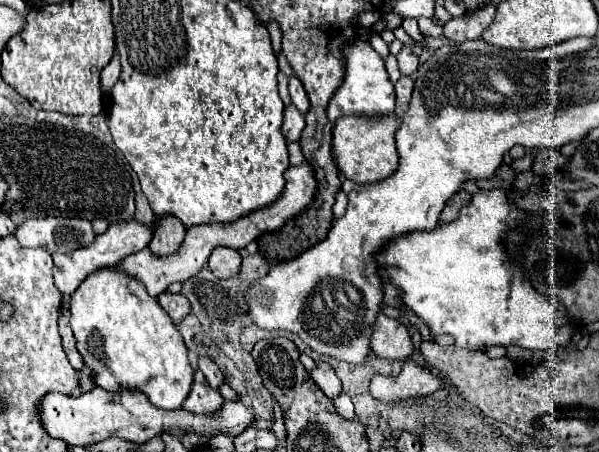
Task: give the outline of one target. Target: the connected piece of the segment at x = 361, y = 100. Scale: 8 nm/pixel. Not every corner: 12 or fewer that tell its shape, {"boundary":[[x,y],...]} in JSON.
{"boundary":[[364,40],[344,46],[344,80],[328,120],[394,110],[382,56]]}

